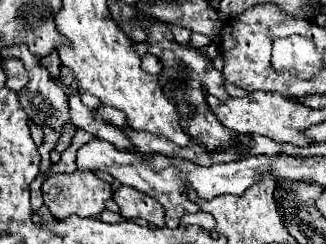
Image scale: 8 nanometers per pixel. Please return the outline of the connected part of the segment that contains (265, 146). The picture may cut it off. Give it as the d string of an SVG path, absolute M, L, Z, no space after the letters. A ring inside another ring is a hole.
M251 136L251 140L253 140L253 144L251 144L249 152L253 152L253 154L267 154L267 156L271 156L271 154L283 152L283 154L297 154L297 156L301 156L301 148L291 146L291 144L275 144L273 140L263 138L263 136Z

